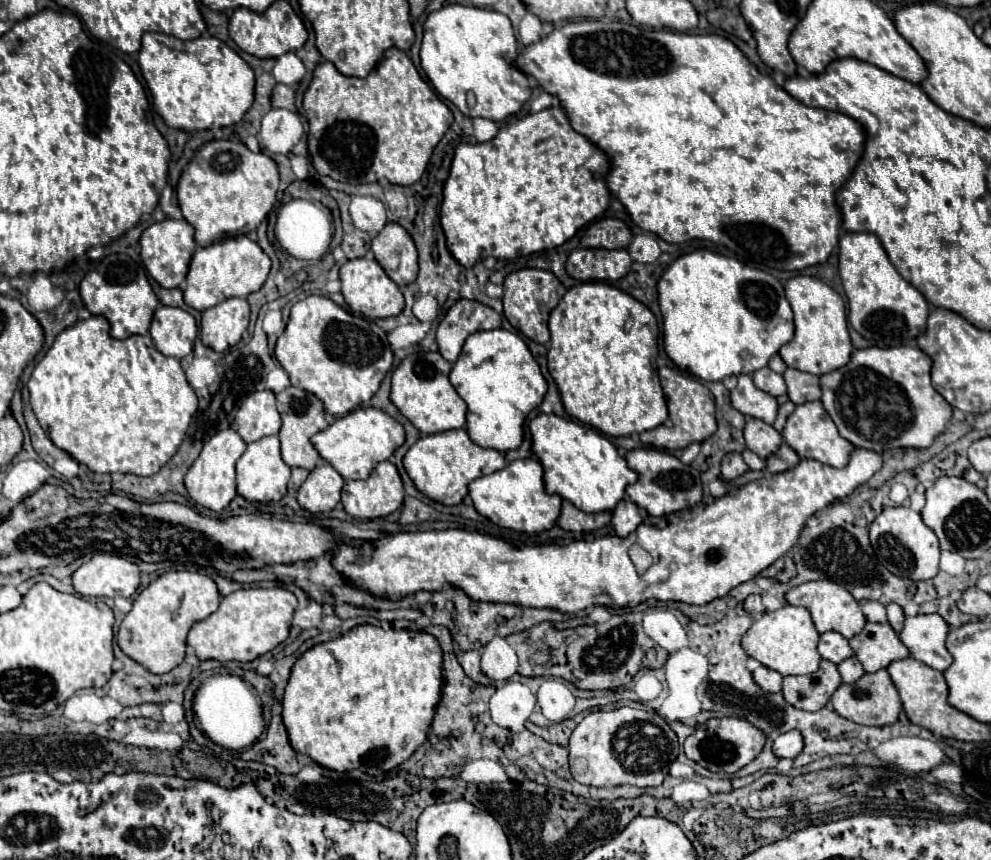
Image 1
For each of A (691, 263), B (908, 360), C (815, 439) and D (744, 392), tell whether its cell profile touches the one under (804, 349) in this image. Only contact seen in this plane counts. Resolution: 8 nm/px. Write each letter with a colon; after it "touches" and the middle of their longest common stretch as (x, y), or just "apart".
A: touches (793, 318)
B: touches (839, 367)
C: apart
D: apart

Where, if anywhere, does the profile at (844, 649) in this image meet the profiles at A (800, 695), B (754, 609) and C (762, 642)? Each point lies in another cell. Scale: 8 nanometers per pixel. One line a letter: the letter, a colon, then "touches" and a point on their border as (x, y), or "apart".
A: touches (830, 661)
B: apart
C: touches (817, 648)

